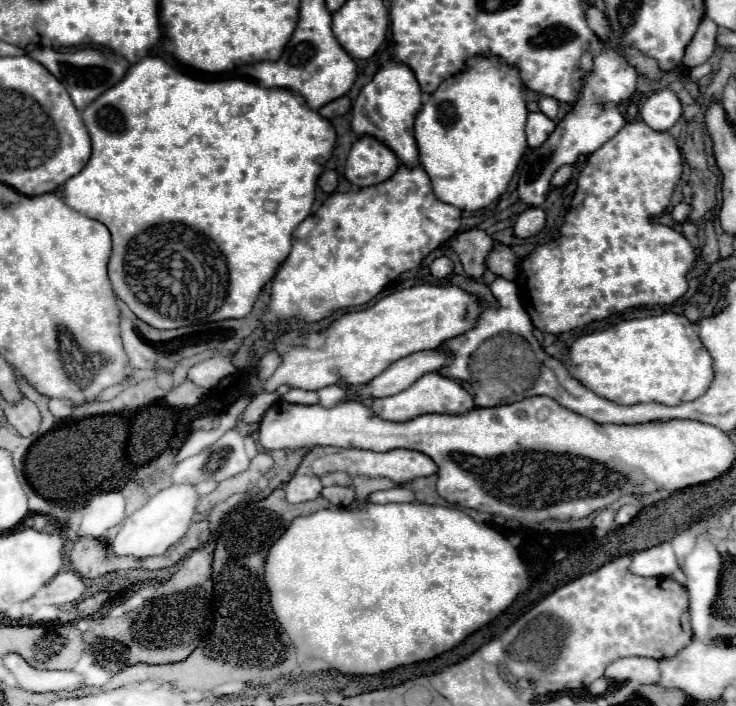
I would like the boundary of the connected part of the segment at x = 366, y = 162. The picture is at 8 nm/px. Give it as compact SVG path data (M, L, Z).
M360 136L346 160L346 178L364 188L388 180L400 166L396 154L374 136Z

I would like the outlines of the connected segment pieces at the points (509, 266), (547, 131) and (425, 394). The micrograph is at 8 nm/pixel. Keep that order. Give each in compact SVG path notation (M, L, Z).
M498 244L486 256L486 268L506 280L514 280L514 276L518 272L518 258L514 256L514 252L508 246Z
M530 112L526 120L526 136L528 136L528 146L538 148L544 144L544 140L552 134L556 124L542 112Z
M436 372L424 374L418 382L414 382L404 392L398 392L394 396L374 398L374 402L372 402L372 412L376 416L380 416L382 420L392 420L392 422L406 422L410 418L416 418L420 414L430 414L430 412L438 412L438 414L462 414L462 412L468 412L472 408L474 408L472 396L458 382L454 382L452 378L440 376Z

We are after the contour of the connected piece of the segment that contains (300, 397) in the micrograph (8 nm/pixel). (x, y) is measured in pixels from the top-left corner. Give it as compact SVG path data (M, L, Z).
M290 390L288 394L282 396L284 402L290 402L290 404L316 404L318 402L318 392L314 390Z

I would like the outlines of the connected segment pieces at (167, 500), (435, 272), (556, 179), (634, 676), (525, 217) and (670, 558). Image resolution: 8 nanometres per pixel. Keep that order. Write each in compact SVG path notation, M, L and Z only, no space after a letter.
M190 482L184 484L172 484L164 490L160 490L146 506L142 506L138 512L134 512L118 536L108 542L108 552L116 556L134 556L134 558L146 558L164 554L170 546L174 546L190 528L190 524L196 520L196 506L198 506L198 492L196 486Z
M440 256L430 264L430 272L434 278L446 278L452 274L452 270L454 270L454 264L448 256Z
M564 165L560 166L556 172L554 172L554 176L552 176L552 180L550 180L550 184L552 186L560 186L560 184L568 183L573 175L573 166L572 165Z
M620 658L606 668L604 678L612 682L636 680L640 684L656 684L660 680L660 668L654 658Z
M528 208L516 218L514 234L518 238L530 238L544 228L544 222L546 222L546 216L540 208Z
M662 542L658 546L652 546L648 550L636 552L632 558L630 572L636 576L656 576L666 578L678 568L676 554L672 550L670 542Z

